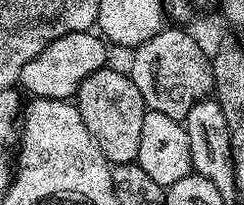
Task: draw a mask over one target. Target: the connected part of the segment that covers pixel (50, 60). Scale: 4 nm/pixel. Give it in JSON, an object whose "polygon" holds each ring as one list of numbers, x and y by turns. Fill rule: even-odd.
{"polygon":[[93,30,77,31,64,37,56,37,56,41,49,43,44,50,36,53,36,57,32,57,32,61,28,61,28,65,24,65,18,78,21,90,23,92,26,90,27,96,35,99,73,100,83,81,101,67,107,66,105,46,107,47,107,44,103,36]]}

